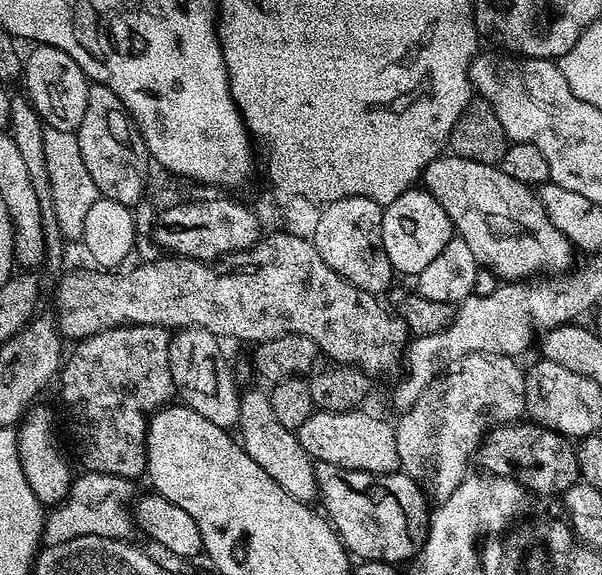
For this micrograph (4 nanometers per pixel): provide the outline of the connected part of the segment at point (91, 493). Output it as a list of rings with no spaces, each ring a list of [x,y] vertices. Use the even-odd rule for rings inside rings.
[[[82,472],[79,478],[77,475],[70,483],[70,491],[66,493],[65,500],[45,515],[42,542],[46,546],[55,546],[80,536],[129,539],[129,534],[135,533],[136,530],[132,517],[134,486],[135,483],[131,479],[111,474]]]

